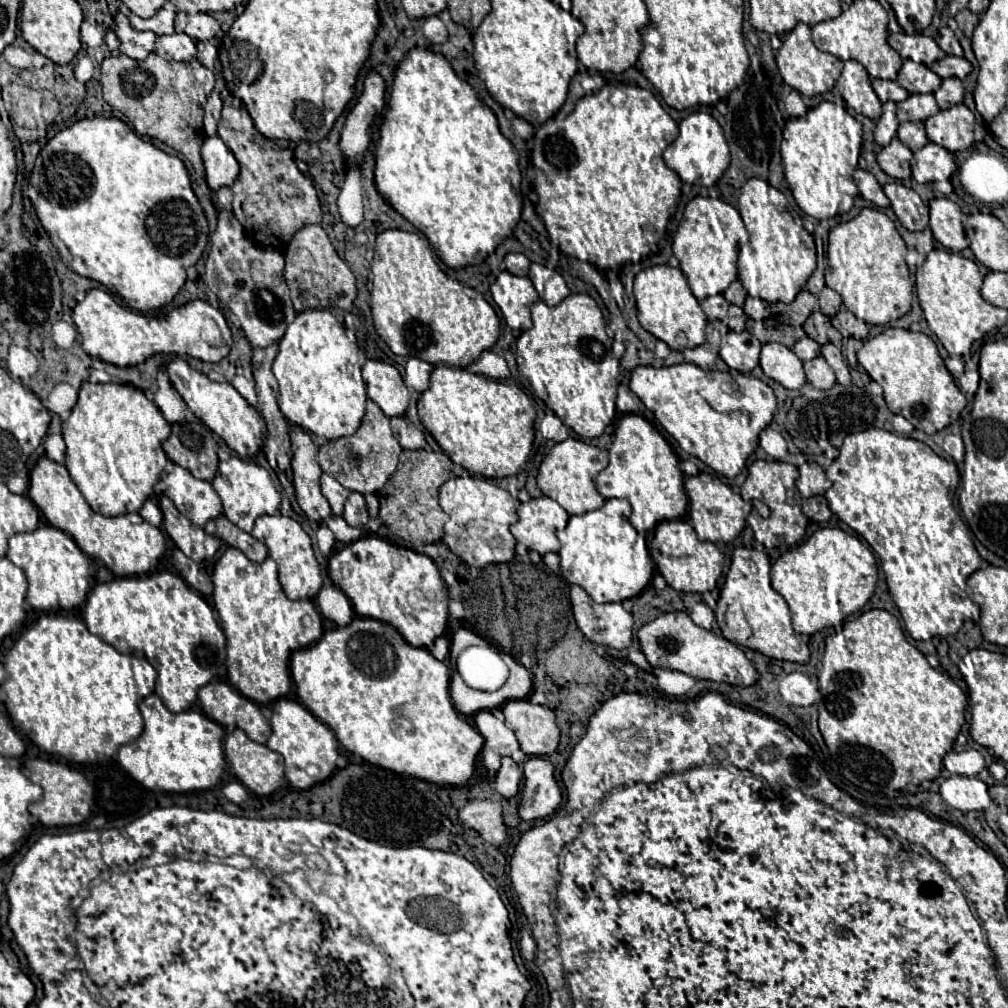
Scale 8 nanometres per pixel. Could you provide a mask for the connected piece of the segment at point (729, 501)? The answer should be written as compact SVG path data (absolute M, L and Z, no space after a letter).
M699 473L693 477L685 477L685 491L689 495L689 515L693 529L697 531L701 541L733 541L745 527L745 501L739 493L733 493L729 485L725 485L721 479L717 479L711 473Z

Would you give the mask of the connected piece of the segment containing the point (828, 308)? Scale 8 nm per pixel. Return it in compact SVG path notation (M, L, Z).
M825 287L821 293L819 293L819 303L821 303L821 311L829 317L837 315L837 311L841 309L841 295L829 287Z

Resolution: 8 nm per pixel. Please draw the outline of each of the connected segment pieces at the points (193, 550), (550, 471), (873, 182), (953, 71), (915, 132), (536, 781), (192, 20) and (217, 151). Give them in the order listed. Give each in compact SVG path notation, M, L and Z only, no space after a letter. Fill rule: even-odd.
M165 495L159 499L163 511L163 527L175 541L175 545L193 561L201 563L212 559L220 548L218 538L208 535L201 527L193 525L185 515L177 511L173 501Z
M569 437L557 443L547 453L547 457L539 467L537 485L547 497L555 499L569 515L583 515L587 511L595 511L605 503L605 499L595 489L595 477L607 467L607 461L609 461L607 451Z
M857 169L857 171L853 173L853 181L855 181L855 185L859 187L859 194L863 199L875 203L877 207L889 207L889 199L885 197L883 187L877 183L877 179L875 179L869 171Z
M947 55L947 57L943 57L941 61L935 61L935 63L931 65L931 69L933 69L941 79L947 79L947 77L965 79L965 75L971 71L971 63L969 63L965 57Z
M921 121L919 123L901 123L897 129L897 137L913 153L929 143L929 139L925 135L925 125Z
M529 757L523 765L523 797L519 803L519 817L535 821L553 815L561 803L561 789L555 781L555 767L543 757Z
M179 11L175 19L175 31L193 37L193 41L207 41L207 39L217 37L221 33L221 27L209 13L187 15Z
M205 137L201 157L209 189L217 191L223 185L233 185L235 177L239 175L239 163L227 149L227 145L221 141L221 137Z

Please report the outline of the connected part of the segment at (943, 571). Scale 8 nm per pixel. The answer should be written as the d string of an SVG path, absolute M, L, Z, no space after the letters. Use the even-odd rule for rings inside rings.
M873 427L845 437L839 457L825 473L833 483L825 493L831 511L871 545L887 577L889 593L901 611L905 629L913 639L925 641L935 635L953 635L963 627L965 619L977 621L980 617L983 627L981 607L965 593L965 581L981 567L981 555L973 545L969 527L953 507L955 489L959 485L955 463L941 459L921 441Z

